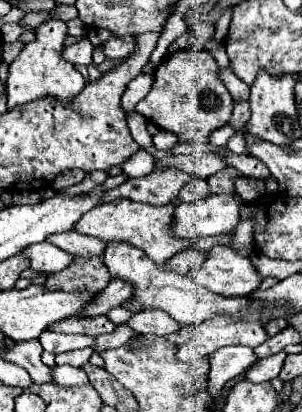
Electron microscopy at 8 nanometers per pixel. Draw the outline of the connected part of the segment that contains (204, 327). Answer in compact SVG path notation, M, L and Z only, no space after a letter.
M216 317L210 321L202 321L192 325L190 339L178 347L180 361L192 361L212 355L216 349L226 345L246 345L258 347L268 339L262 323L248 323L248 321L232 321L224 317Z

